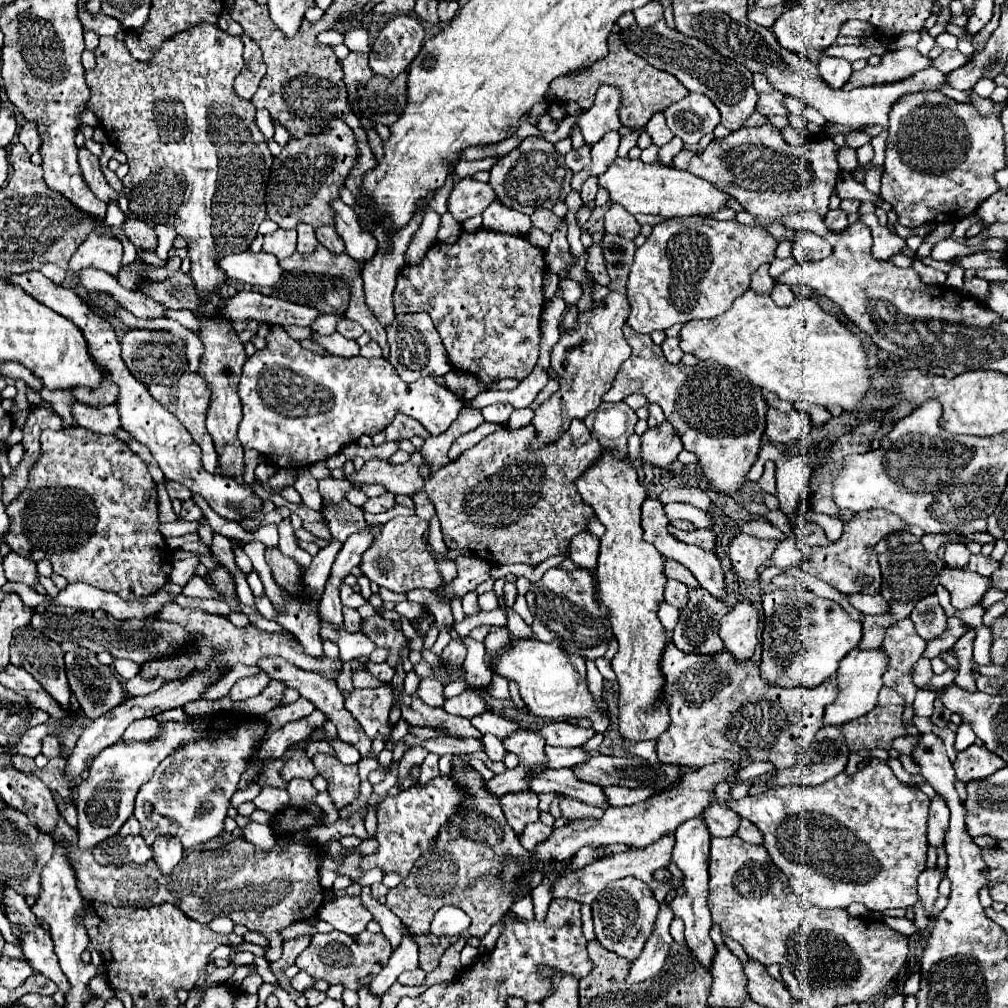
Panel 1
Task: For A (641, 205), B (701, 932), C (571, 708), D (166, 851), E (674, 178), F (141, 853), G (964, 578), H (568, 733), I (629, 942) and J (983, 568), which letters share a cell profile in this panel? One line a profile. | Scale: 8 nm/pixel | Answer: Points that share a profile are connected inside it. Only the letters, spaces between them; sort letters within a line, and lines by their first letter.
A E
B
C
D
F
G
H
I
J

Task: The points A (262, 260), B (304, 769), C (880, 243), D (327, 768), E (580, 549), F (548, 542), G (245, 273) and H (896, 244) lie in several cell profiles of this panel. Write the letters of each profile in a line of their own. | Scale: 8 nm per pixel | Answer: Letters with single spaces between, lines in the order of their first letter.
A G
B
C H
D
E
F

